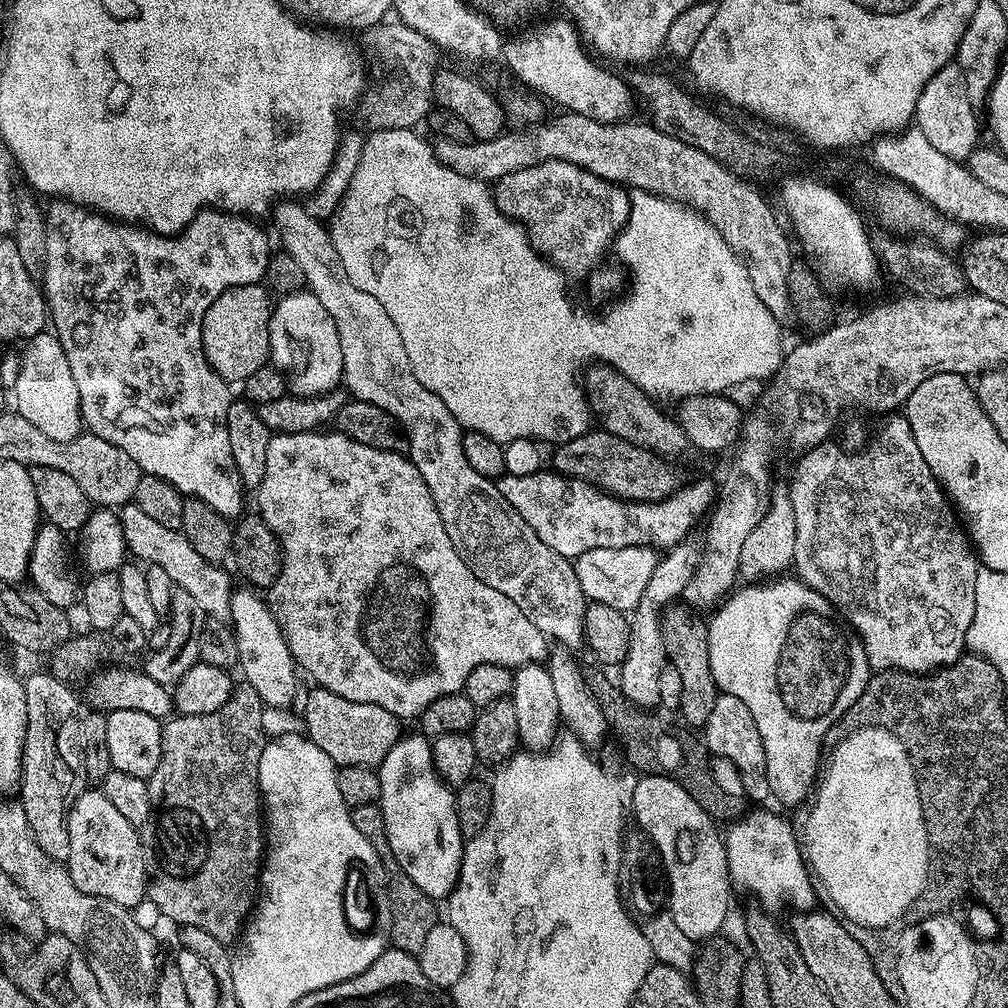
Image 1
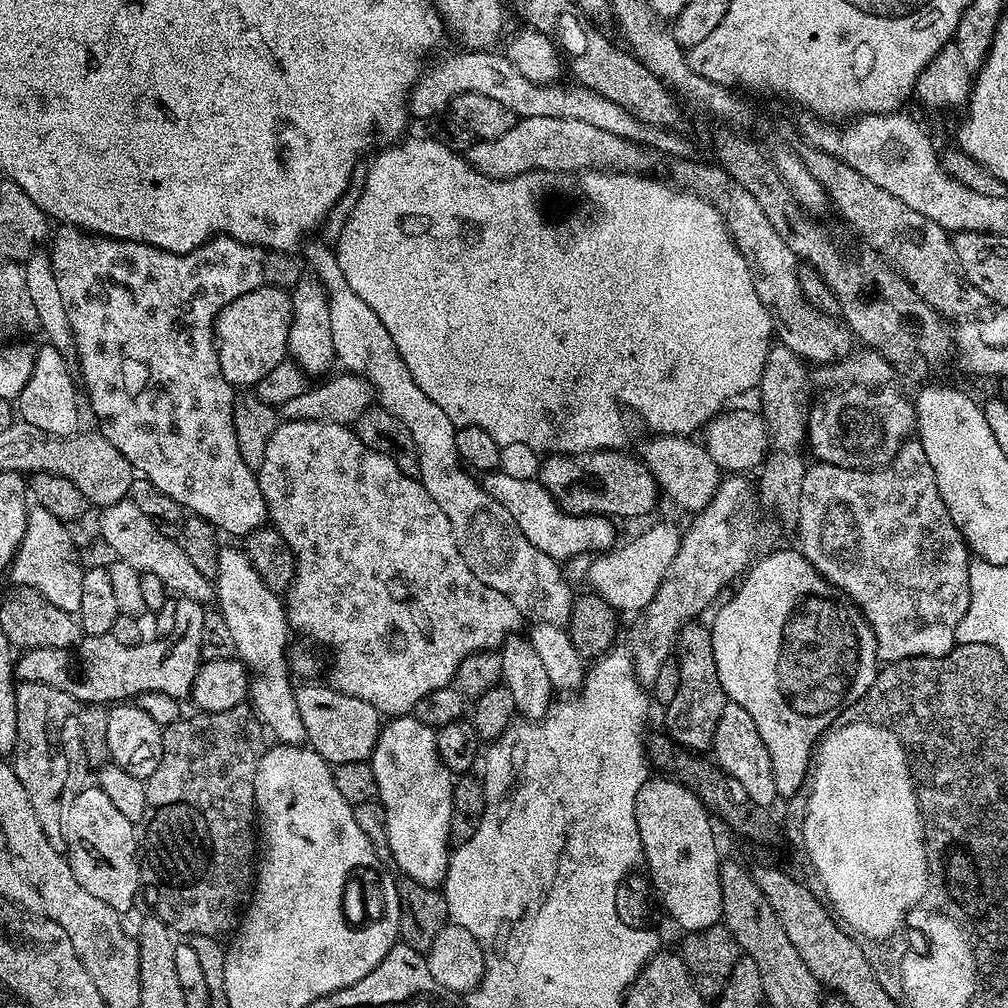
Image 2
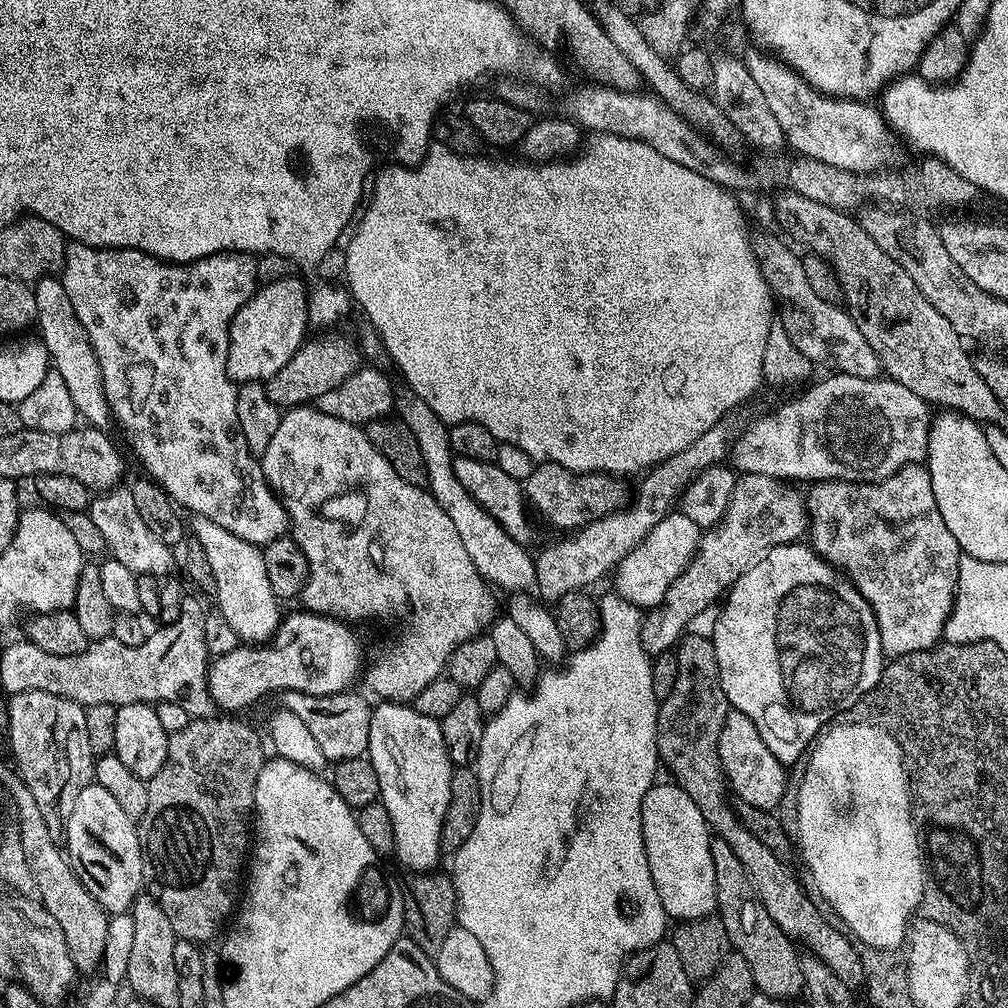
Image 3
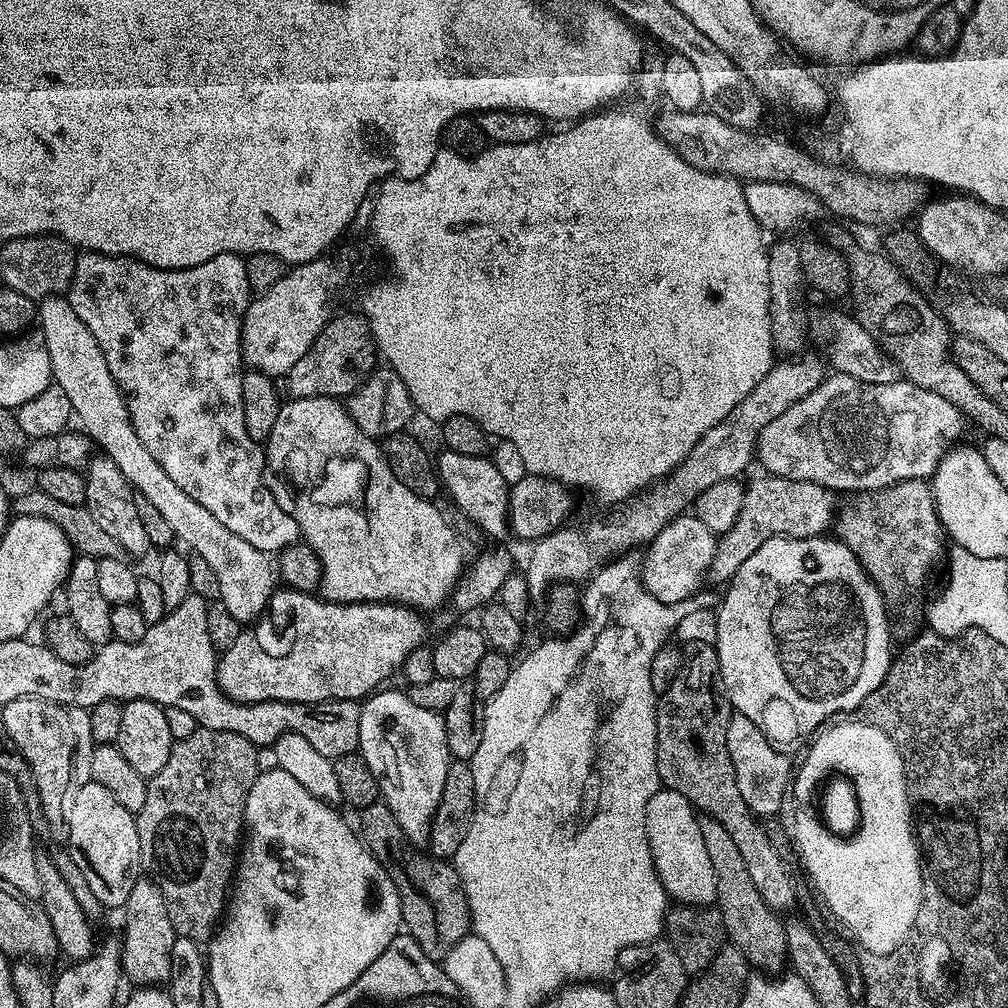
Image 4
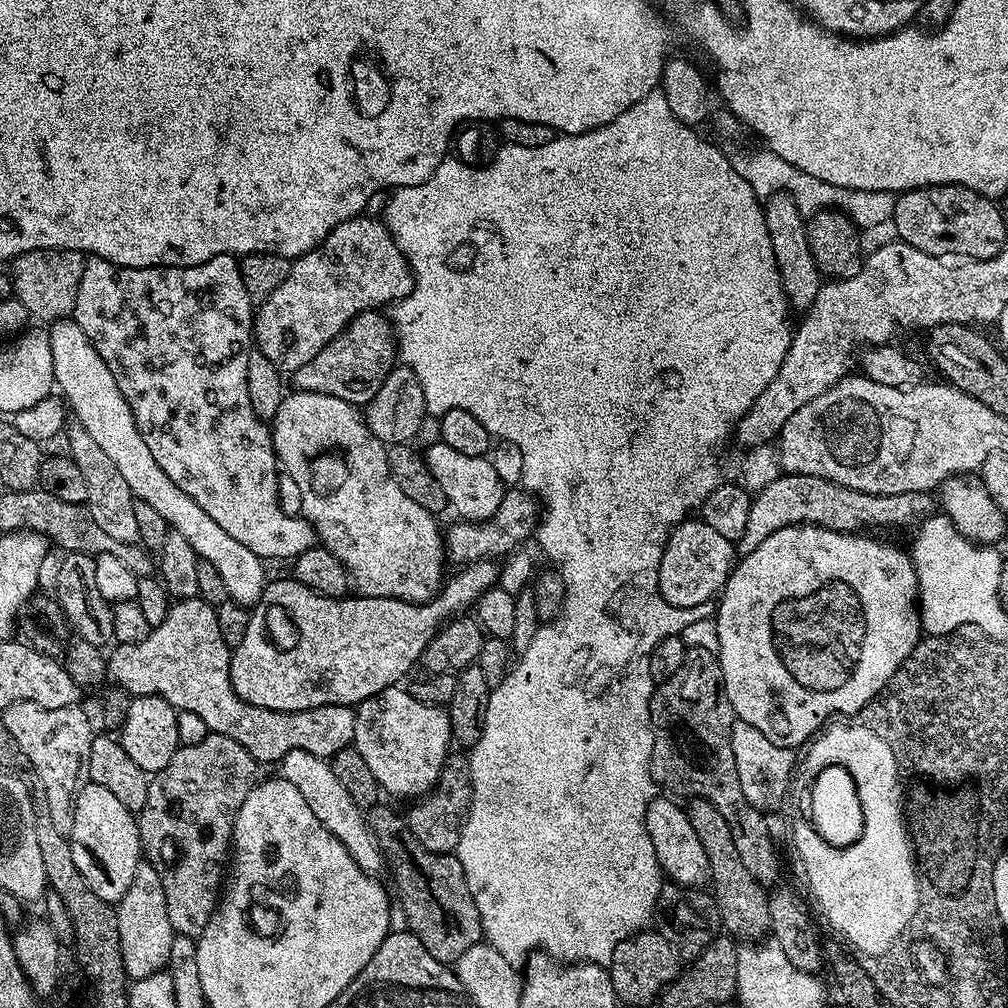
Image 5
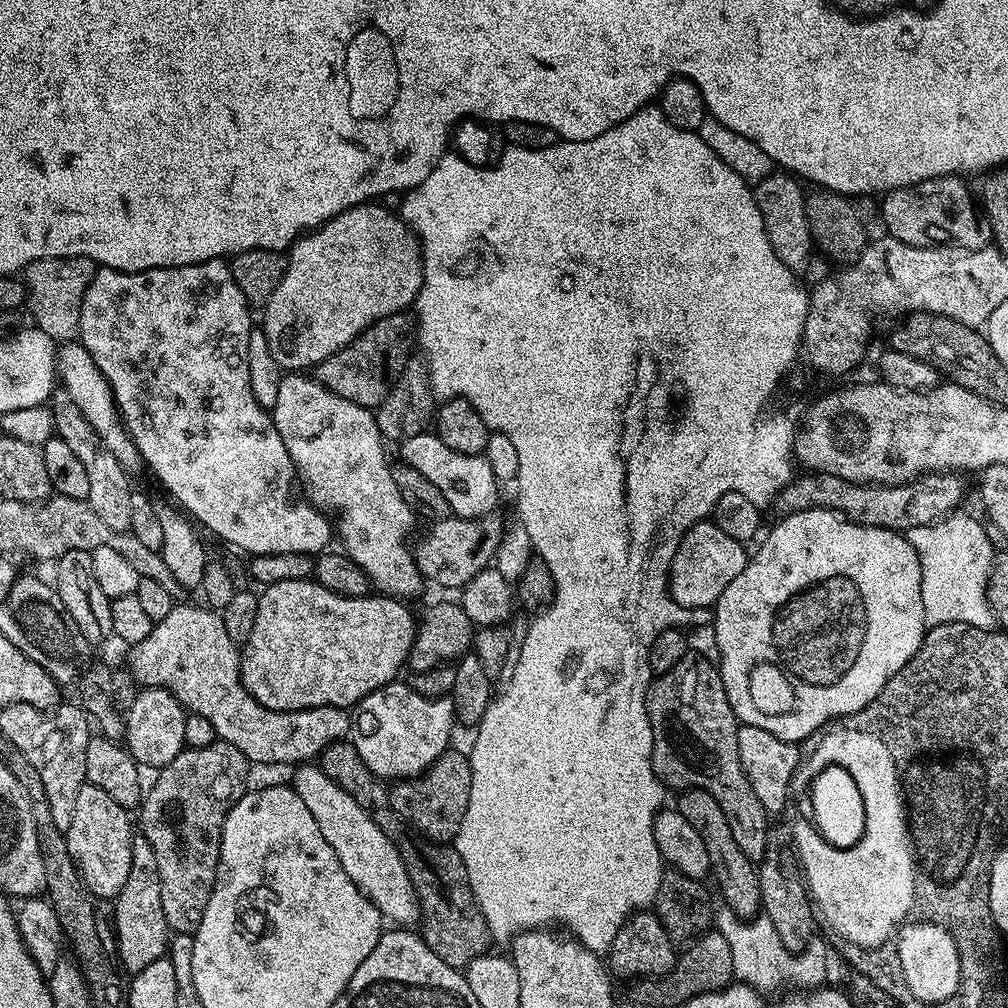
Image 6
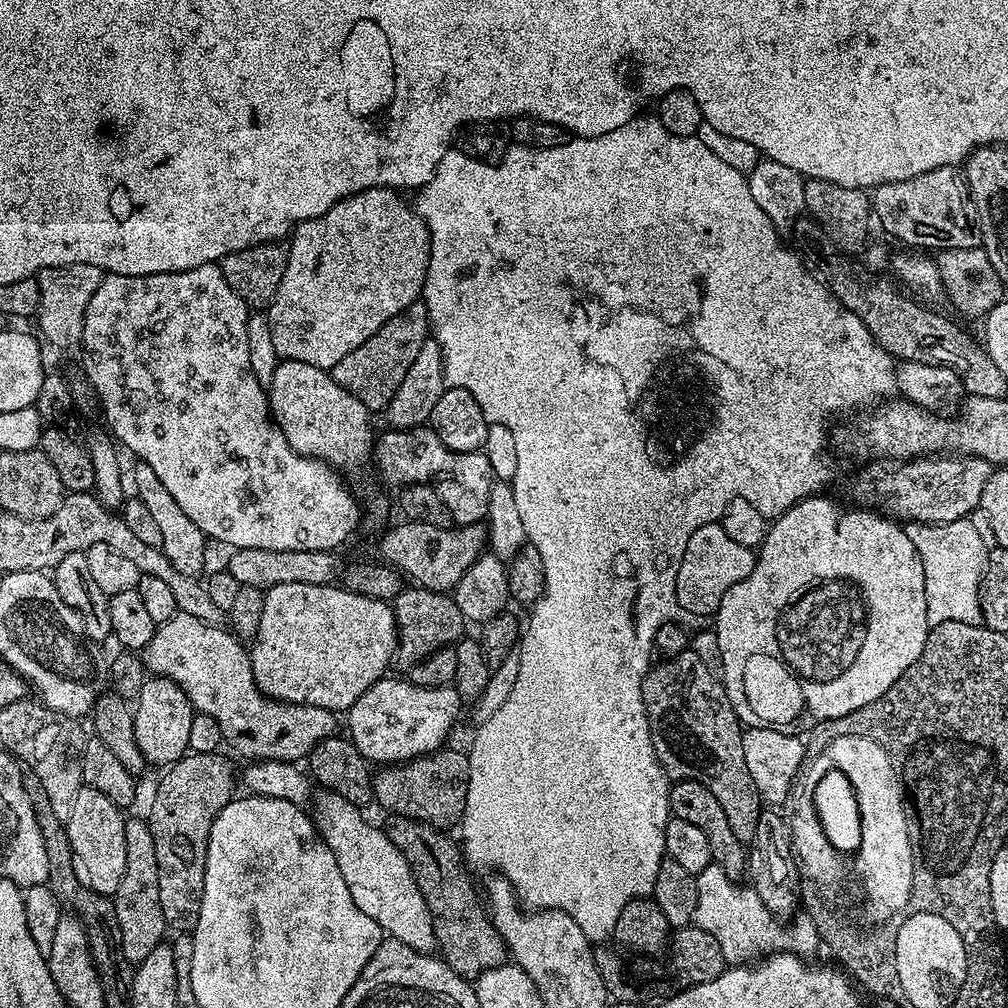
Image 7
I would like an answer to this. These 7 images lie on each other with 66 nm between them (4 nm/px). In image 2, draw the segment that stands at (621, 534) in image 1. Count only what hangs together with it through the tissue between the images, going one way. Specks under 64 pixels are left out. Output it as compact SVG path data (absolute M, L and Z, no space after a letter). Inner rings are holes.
M497 470L483 473L482 483L490 498L506 506L518 530L522 530L522 534L526 534L526 538L534 542L538 550L553 556L558 562L568 562L573 557L584 556L588 552L600 554L617 543L616 528L612 525L615 523L609 517L572 516L569 512L563 512L555 498L540 485L539 479L510 478L510 474Z

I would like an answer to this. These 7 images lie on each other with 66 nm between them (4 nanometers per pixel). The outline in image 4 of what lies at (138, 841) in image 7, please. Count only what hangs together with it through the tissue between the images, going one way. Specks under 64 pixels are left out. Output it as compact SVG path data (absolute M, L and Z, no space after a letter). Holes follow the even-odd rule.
M141 878L134 882L134 890L130 890L130 898L126 898L122 909L124 915L123 944L121 946L121 966L123 975L132 986L164 986L170 978L170 949L176 941L176 931L170 922L170 914L166 910L166 898L162 898L162 890L151 878Z

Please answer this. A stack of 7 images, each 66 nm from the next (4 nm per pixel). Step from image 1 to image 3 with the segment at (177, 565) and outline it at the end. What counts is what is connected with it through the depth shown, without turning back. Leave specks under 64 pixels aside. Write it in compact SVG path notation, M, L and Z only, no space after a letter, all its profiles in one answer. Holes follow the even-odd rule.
M117 486L105 492L97 493L89 501L89 516L100 530L109 555L116 561L127 566L136 575L156 576L169 575L174 566L171 545L159 541L155 533L151 533L142 516L138 514L131 489Z

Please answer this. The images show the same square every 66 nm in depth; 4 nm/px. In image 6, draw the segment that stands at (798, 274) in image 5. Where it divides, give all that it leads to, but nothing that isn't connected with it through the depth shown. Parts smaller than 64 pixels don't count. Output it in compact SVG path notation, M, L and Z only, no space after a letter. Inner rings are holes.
M773 170L754 188L756 205L762 214L770 246L774 246L774 254L778 254L785 266L797 274L803 273L803 268L811 262L812 252L814 253L812 231L808 225L806 191L804 192L803 187L805 188L805 185L795 175L784 170Z

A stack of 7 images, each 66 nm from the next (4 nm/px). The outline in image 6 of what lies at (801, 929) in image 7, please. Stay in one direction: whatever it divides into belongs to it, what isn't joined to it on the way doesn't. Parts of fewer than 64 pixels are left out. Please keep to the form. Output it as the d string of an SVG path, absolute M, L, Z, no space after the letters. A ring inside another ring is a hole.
M724 906L715 913L714 928L730 942L734 954L734 976L741 984L747 984L757 990L780 988L783 984L796 984L800 990L815 990L825 983L828 976L828 952L830 948L823 939L813 938L808 941L804 951L793 954L778 938L774 922L763 914L755 918L741 918Z

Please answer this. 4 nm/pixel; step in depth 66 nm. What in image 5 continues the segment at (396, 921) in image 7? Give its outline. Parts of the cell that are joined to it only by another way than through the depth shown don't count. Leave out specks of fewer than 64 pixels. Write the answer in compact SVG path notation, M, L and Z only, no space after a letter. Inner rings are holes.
M290 750L278 761L279 768L282 779L298 789L298 794L302 794L306 806L310 806L314 818L318 818L318 822L322 822L322 826L326 826L326 830L330 830L330 834L334 834L334 838L338 838L338 842L346 846L350 858L358 862L362 871L369 874L385 871L384 856L380 853L378 842L368 826L367 815L354 802L354 798L350 798L342 782L338 782L331 763L325 757L315 756L306 750Z

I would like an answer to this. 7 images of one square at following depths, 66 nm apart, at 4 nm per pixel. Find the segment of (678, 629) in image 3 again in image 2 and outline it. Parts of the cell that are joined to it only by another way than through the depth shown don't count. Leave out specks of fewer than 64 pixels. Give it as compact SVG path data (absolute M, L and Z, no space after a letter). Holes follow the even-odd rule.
M728 474L720 481L720 488L712 501L705 508L691 517L692 525L681 535L678 554L674 554L674 562L670 562L670 570L666 578L658 586L658 594L650 598L650 602L641 612L635 613L632 633L626 641L632 654L632 668L636 671L636 679L645 686L651 686L654 678L662 671L662 666L673 655L677 647L680 631L684 625L700 618L700 615L711 609L721 599L720 591L737 578L743 577L753 563L752 539L756 536L756 500L758 492L744 474Z

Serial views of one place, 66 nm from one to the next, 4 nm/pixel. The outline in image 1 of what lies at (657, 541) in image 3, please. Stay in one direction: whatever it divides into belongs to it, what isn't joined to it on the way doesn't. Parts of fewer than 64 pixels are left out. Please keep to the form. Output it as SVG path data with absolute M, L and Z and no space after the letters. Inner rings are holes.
M622 546L621 548L599 548L586 550L586 554L575 557L574 567L578 586L582 586L585 597L593 604L614 606L614 610L628 614L638 606L650 574L658 559L657 549L649 546Z

